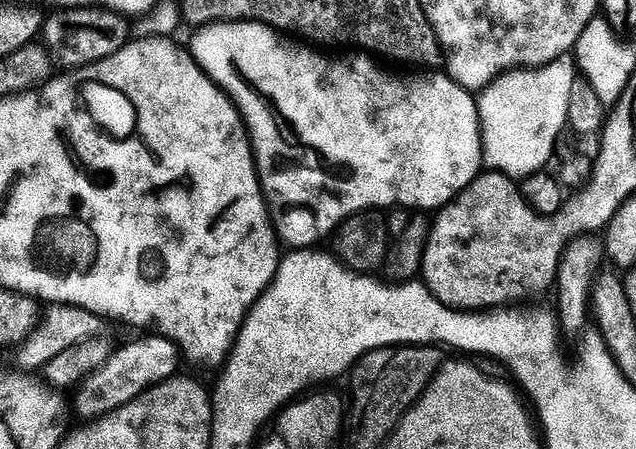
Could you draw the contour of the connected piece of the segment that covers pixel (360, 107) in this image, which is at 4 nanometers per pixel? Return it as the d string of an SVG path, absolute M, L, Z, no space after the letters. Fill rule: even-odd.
M223 20L213 24L199 27L194 36L194 41L188 44L189 51L192 53L195 62L202 67L203 72L229 96L238 115L242 117L243 124L246 125L246 134L250 137L250 147L254 149L254 166L258 169L258 180L262 184L262 195L267 196L270 192L270 176L272 176L272 160L282 152L284 156L288 154L288 142L292 140L292 146L304 140L312 148L320 148L324 152L330 152L330 158L336 162L346 162L348 166L354 166L354 172L350 176L350 190L348 196L302 196L304 200L277 200L269 202L270 219L274 222L274 230L278 233L278 239L283 245L287 244L290 250L310 250L322 239L333 237L335 230L357 212L368 212L371 210L387 210L399 204L402 208L418 208L414 210L426 210L431 208L437 210L456 199L462 191L474 180L477 180L484 168L484 157L482 154L482 125L478 123L478 102L477 99L467 89L461 88L449 74L442 74L435 80L401 80L398 76L393 76L390 72L385 72L381 68L377 59L371 58L366 54L354 54L351 60L333 60L330 56L321 56L321 51L315 50L310 46L303 46L301 43L294 42L294 45L285 44L283 37L267 24L258 24L255 20Z

